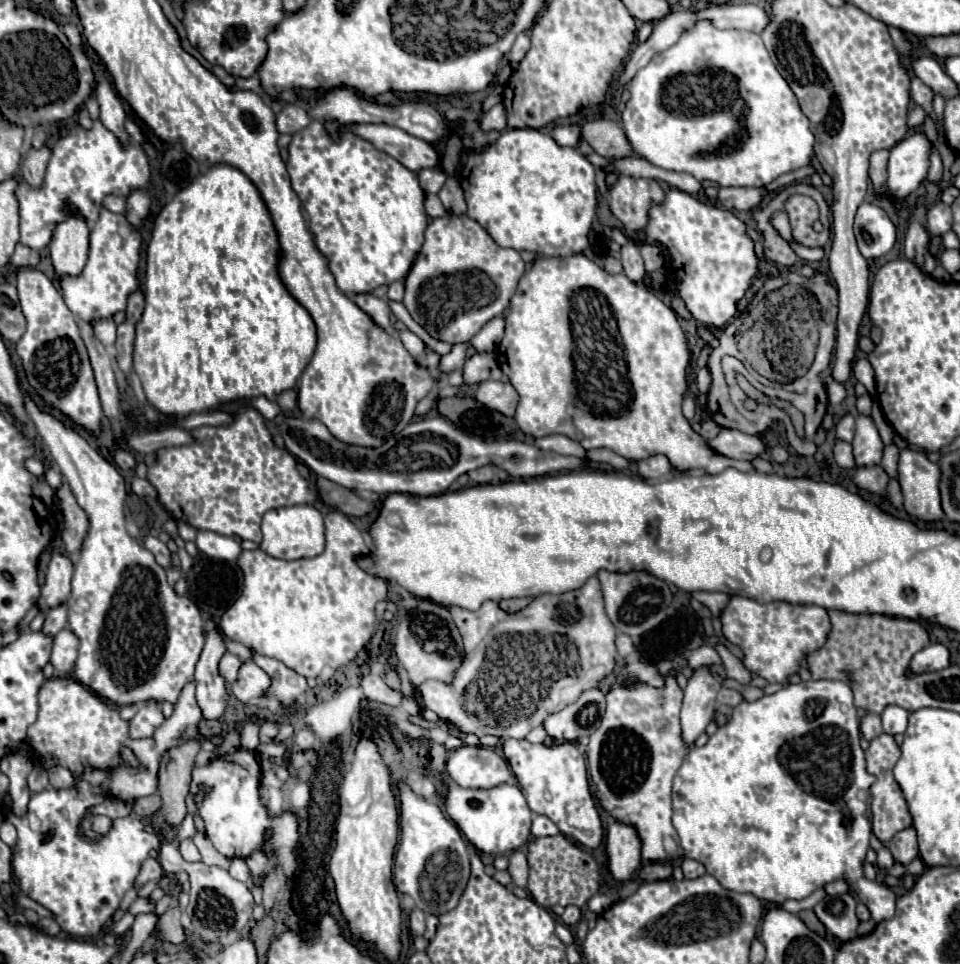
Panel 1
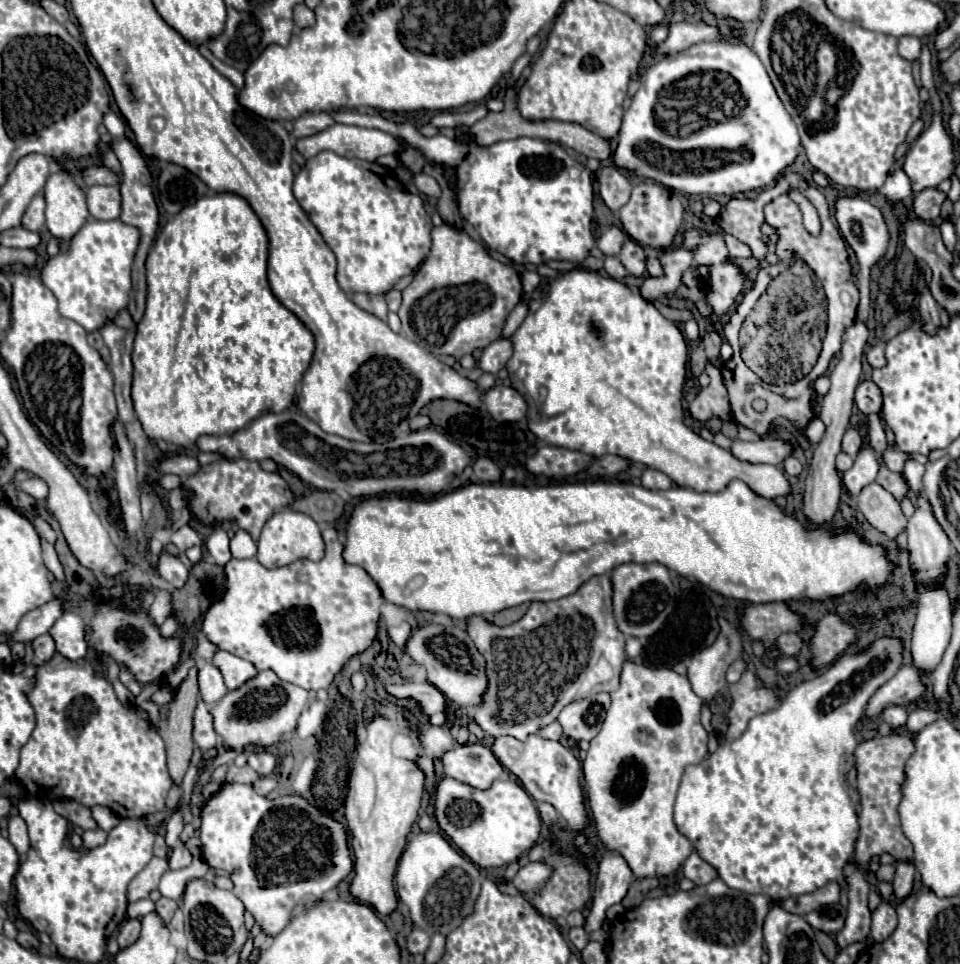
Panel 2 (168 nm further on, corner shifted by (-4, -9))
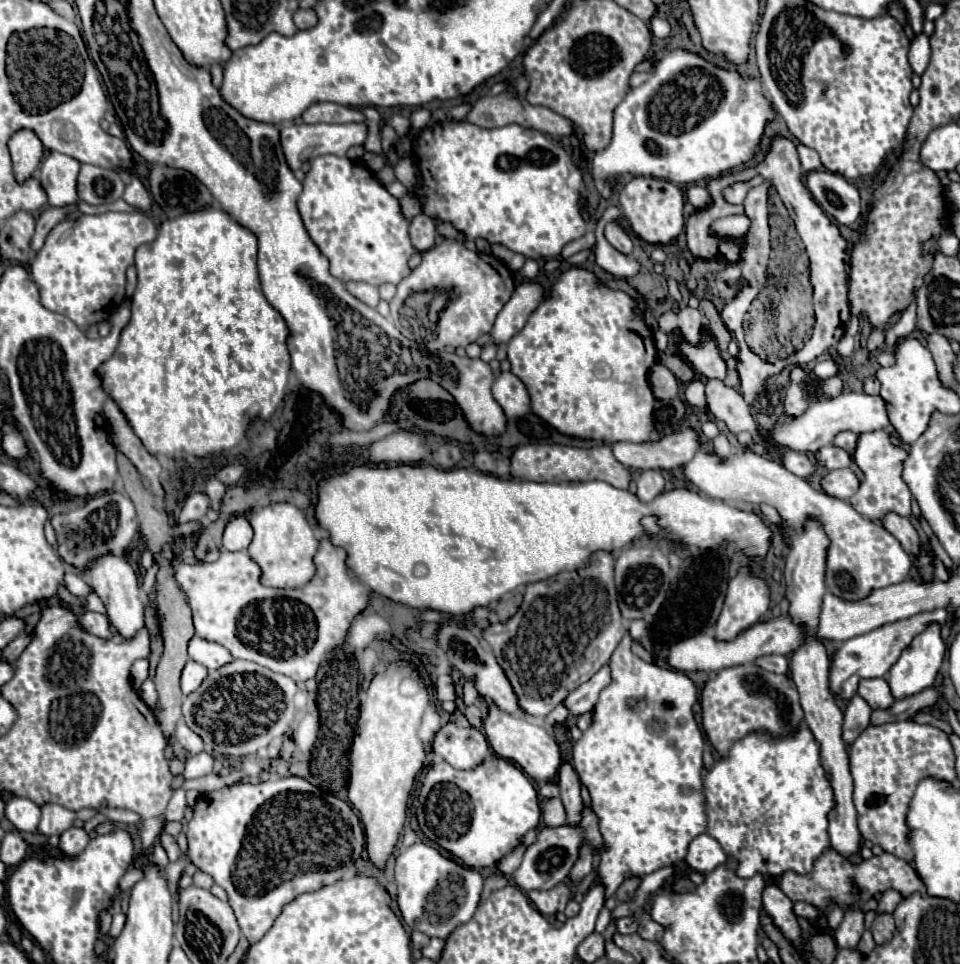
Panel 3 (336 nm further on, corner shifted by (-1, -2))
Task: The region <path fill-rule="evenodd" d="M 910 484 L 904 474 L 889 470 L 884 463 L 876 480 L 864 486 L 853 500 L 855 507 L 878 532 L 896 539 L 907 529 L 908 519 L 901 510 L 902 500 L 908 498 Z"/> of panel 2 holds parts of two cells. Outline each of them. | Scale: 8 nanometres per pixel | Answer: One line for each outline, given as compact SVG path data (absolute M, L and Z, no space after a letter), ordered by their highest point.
M884 463L880 465L880 471L875 480L884 490L888 490L898 503L902 503L902 500L908 498L908 490L910 490L910 484L906 482L904 474L900 472L893 472L889 470Z
M876 481L864 486L855 497L855 507L878 532L888 538L896 539L907 529L908 519L901 510L901 503L884 490Z

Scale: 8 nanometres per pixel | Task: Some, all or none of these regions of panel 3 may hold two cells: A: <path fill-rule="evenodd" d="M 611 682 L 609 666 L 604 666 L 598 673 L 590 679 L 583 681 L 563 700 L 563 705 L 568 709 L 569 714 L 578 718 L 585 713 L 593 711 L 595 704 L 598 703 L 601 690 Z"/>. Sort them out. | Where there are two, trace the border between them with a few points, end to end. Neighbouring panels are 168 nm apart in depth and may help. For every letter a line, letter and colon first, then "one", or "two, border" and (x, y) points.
A: one

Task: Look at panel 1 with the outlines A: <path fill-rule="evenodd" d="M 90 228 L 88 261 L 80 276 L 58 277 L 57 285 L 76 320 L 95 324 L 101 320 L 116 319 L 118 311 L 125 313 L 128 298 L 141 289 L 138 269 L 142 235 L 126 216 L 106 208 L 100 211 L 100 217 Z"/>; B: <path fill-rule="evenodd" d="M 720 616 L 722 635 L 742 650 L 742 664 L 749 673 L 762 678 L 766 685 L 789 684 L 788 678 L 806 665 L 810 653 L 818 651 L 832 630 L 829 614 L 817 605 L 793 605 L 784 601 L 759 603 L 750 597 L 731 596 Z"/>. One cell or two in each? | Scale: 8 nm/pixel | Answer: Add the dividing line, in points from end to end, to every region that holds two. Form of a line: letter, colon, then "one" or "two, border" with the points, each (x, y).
A: one
B: one

